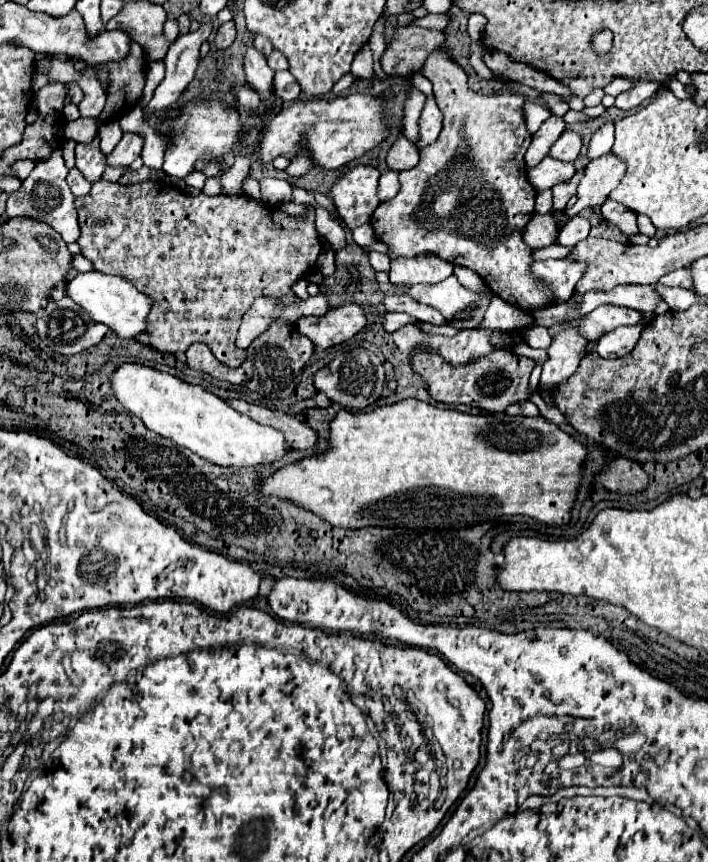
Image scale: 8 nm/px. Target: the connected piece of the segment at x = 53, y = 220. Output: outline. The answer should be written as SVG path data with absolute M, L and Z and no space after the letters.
M59 147L52 150L52 154L46 162L36 164L36 168L24 180L20 190L10 194L10 198L6 202L6 216L10 216L10 218L26 216L26 218L46 222L64 238L64 242L76 242L80 228L78 228L78 216L76 216L76 208L74 208L74 194L70 192L70 188L66 184L66 174L68 174L68 168L64 164L62 148Z

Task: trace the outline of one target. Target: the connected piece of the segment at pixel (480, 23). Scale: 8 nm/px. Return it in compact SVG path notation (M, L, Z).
M471 14L468 19L467 31L473 41L479 41L485 30L487 19L481 14Z

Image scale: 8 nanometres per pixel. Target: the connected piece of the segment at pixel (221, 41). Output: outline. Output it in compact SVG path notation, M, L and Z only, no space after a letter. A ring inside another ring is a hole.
M230 20L216 30L216 38L214 38L216 50L226 50L234 42L234 38L236 38L236 26L234 20Z

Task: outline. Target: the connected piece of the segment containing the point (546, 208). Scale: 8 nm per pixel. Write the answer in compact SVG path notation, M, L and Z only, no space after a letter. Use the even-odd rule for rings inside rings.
M540 192L536 198L536 214L552 212L552 192Z

